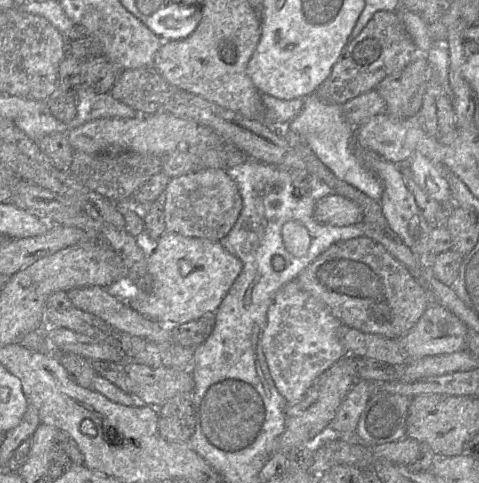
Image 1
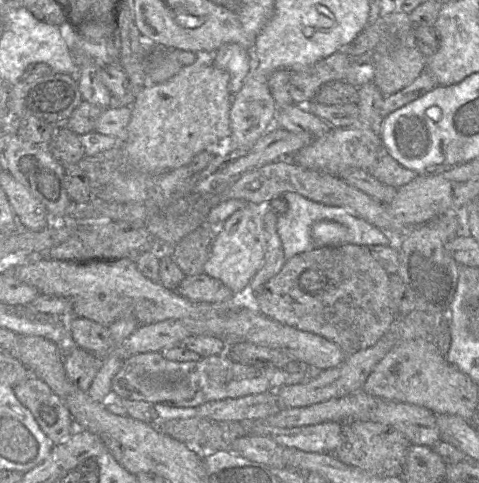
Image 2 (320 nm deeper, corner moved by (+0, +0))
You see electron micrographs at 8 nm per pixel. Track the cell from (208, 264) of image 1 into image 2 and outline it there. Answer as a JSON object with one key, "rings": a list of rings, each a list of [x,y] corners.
{"rings":[[[247,203],[217,228],[210,244],[209,258],[204,264],[203,274],[220,280],[237,298],[242,298],[252,277],[263,263],[267,241],[262,206]]]}

